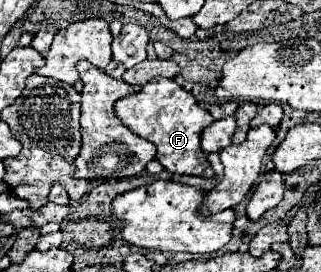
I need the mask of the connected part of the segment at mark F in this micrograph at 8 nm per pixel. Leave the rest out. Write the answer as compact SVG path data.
M158 76L158 78L150 80L140 92L120 98L114 104L114 110L116 110L118 118L122 118L122 122L126 126L130 126L130 130L134 130L134 134L150 140L158 148L156 160L168 172L202 176L202 178L214 176L214 170L212 170L210 162L206 160L206 154L200 148L200 134L206 126L210 126L210 122L214 118L208 110L204 110L196 102L192 92L184 90L174 80Z

